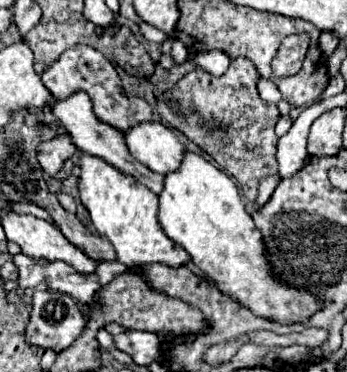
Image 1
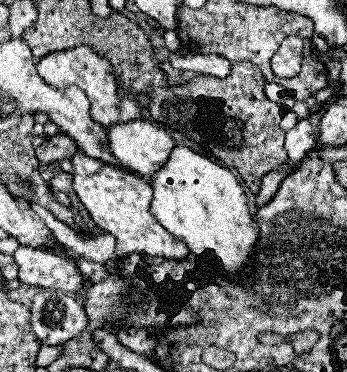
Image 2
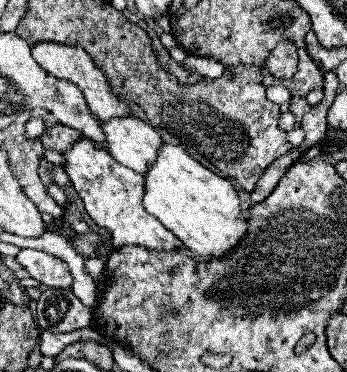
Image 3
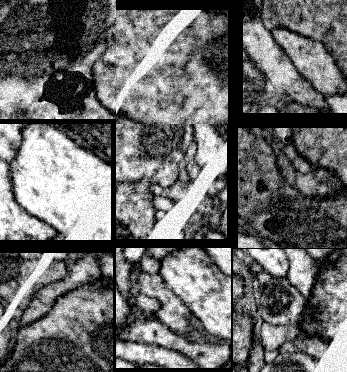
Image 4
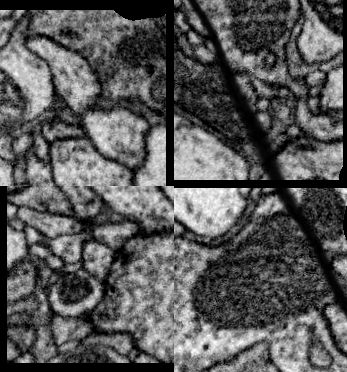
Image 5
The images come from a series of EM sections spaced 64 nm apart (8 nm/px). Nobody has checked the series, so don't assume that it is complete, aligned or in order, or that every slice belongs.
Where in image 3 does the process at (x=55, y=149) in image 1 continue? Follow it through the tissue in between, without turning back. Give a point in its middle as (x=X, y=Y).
(x=58, y=138)

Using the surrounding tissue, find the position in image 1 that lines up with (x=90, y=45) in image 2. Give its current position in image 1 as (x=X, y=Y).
(x=89, y=47)

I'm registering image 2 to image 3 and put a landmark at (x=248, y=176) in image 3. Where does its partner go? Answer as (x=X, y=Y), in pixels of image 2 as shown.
(x=251, y=171)

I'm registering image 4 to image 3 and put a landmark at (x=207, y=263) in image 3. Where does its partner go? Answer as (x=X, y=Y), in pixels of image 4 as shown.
(x=223, y=22)

